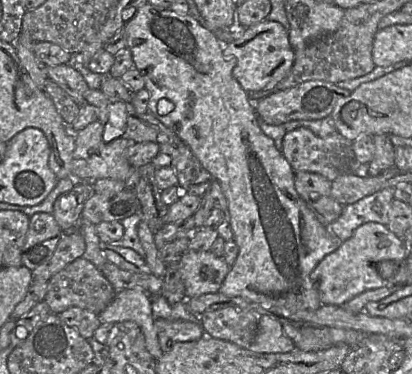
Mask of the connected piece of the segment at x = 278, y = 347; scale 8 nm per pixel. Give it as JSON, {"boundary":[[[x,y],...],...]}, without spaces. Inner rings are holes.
{"boundary":[[[262,314],[258,330],[249,350],[256,353],[287,353],[295,349],[293,340],[286,335],[282,323],[276,317]]]}

